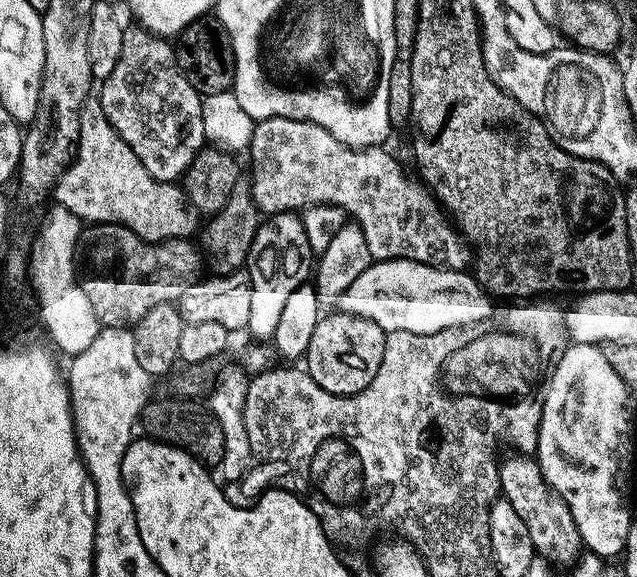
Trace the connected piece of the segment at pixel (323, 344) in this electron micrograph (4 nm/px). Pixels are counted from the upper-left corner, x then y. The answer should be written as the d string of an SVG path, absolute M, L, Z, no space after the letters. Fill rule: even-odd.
M333 310L330 316L322 315L311 334L309 347L303 355L304 367L310 378L331 395L357 395L372 384L381 365L385 349L386 331L365 317Z

